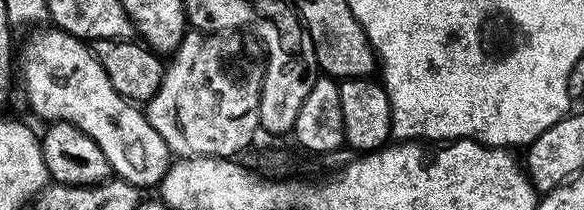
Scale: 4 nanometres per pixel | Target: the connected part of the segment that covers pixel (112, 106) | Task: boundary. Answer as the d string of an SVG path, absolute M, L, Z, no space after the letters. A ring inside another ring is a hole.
M35 28L30 31L31 34L23 42L23 86L27 89L27 102L31 105L31 110L39 118L44 118L44 123L52 122L68 122L77 128L81 128L81 132L85 132L85 136L89 136L93 140L97 140L97 148L101 148L101 152L105 152L105 160L109 160L112 171L124 182L132 182L133 185L146 188L158 187L162 182L165 172L173 161L173 155L170 148L165 144L165 140L161 140L161 136L157 136L157 128L153 128L153 124L148 120L146 113L136 103L131 102L127 98L122 98L117 92L117 88L113 88L113 84L109 82L109 76L105 76L105 68L101 68L101 64L95 59L94 49L84 39L75 38L69 32L58 28L50 28L51 30L43 30L47 28Z

